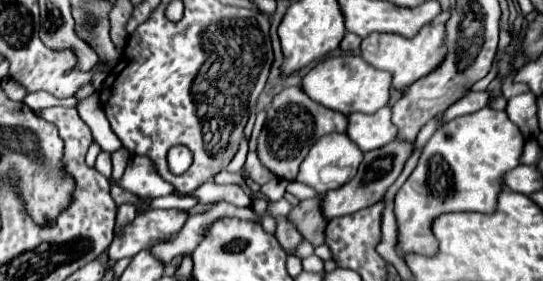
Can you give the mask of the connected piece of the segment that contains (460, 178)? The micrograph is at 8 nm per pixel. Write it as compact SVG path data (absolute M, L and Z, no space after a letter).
M489 106L459 116L439 128L425 144L417 168L395 196L397 250L401 256L421 254L435 256L439 244L431 232L437 216L449 212L485 212L497 210L499 192L505 188L503 176L519 166L525 146L523 132L507 118L505 112Z

